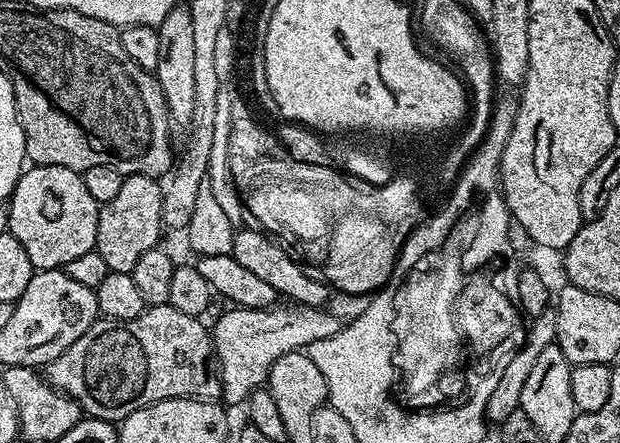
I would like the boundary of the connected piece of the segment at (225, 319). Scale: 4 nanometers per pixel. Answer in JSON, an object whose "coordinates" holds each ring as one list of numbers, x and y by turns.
{"coordinates":[[284,303,284,306,277,307,267,309,228,307,228,310,217,319,216,326,214,324,211,326,220,391,223,400,229,406,230,404,243,406,250,394,267,382,270,367,282,355,306,349,310,343,330,338,342,328,342,321,321,306]]}

